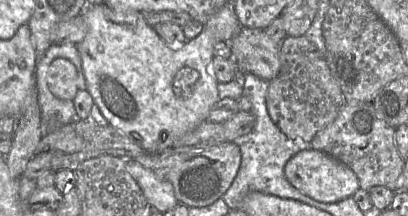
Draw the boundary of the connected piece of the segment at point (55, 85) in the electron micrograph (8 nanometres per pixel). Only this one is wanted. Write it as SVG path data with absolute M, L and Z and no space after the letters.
M65 58L54 59L48 69L47 84L57 98L73 100L78 91L75 65Z

